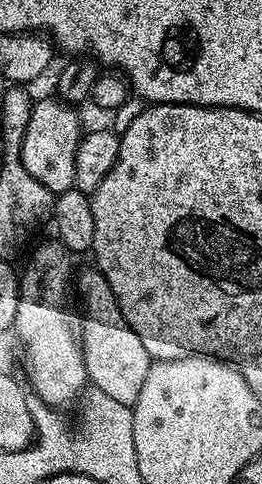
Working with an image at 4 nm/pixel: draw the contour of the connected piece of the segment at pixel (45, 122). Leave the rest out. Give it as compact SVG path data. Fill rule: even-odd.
M47 97L44 101L36 100L31 106L31 118L25 131L25 139L21 143L23 166L27 176L32 177L41 187L56 195L75 188L75 164L77 163L77 147L81 136L79 117L70 104Z

